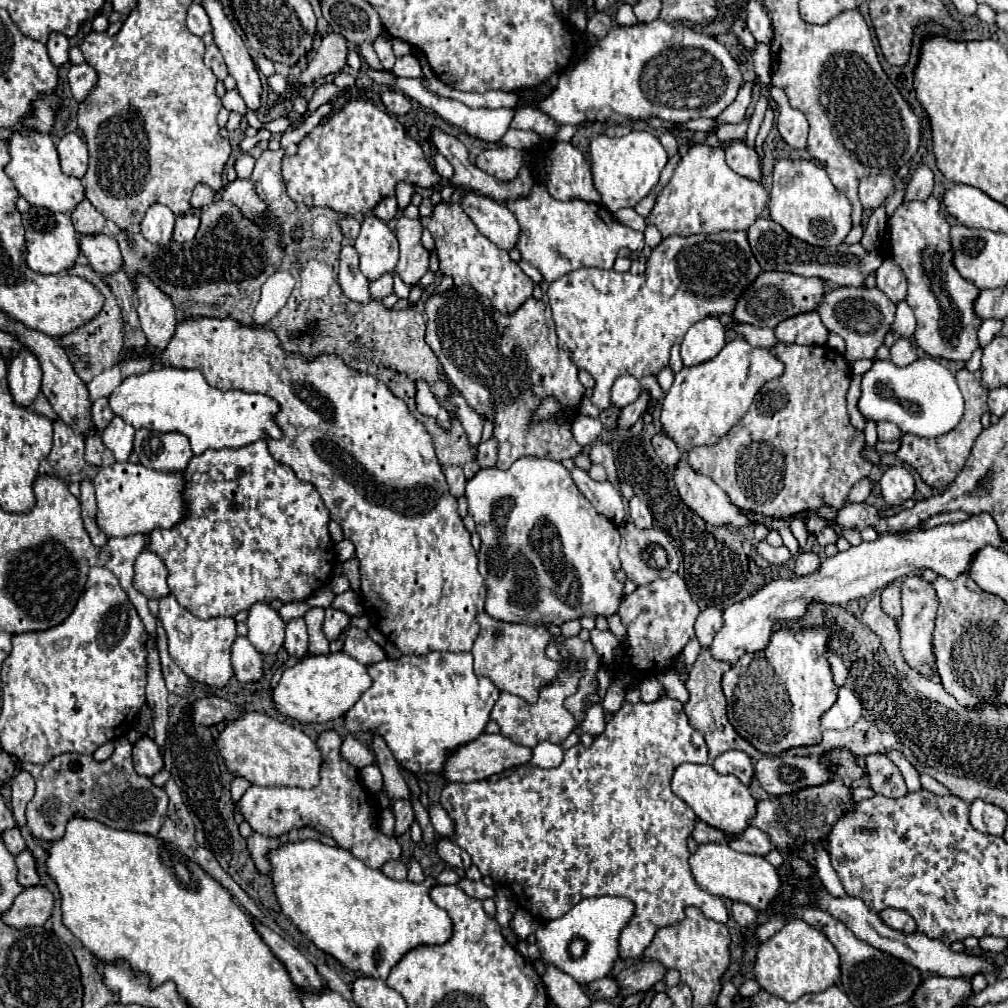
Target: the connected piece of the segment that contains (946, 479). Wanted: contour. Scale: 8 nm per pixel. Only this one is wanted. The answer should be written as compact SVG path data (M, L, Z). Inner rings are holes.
M965 368L959 370L957 372L957 384L959 384L963 398L965 398L965 414L963 414L961 422L957 424L957 428L953 428L951 432L947 432L943 436L935 436L935 438L921 438L915 434L903 434L901 448L897 452L897 458L911 464L919 472L923 482L927 486L935 488L937 492L943 492L945 486L949 486L955 480L955 476L959 474L959 470L963 468L975 438L983 430L981 414L987 412L987 390L981 388L981 370L977 370L977 372L969 372Z

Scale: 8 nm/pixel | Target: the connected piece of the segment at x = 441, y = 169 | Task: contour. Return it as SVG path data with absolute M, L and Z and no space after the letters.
M437 152L434 156L434 162L435 169L443 178L451 178L453 176L453 167L443 155Z

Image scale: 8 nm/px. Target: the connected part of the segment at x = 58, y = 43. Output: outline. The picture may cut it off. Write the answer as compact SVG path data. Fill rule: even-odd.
M55 34L51 36L51 40L47 42L47 50L49 50L49 58L53 62L53 66L63 66L69 62L69 40L63 34Z

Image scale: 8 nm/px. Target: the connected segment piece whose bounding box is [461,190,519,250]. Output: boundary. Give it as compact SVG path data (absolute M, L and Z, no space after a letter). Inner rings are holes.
M465 190L461 198L465 214L473 220L477 230L503 250L511 250L519 236L515 214L497 200L491 200L475 190Z

